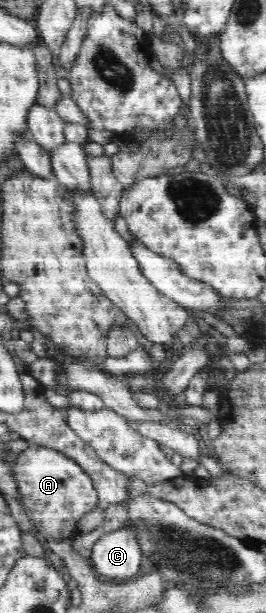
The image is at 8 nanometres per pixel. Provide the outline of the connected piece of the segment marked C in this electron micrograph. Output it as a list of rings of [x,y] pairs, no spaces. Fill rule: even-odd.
[[[131,525],[104,534],[93,544],[93,570],[103,579],[127,579],[145,570],[139,537]]]

